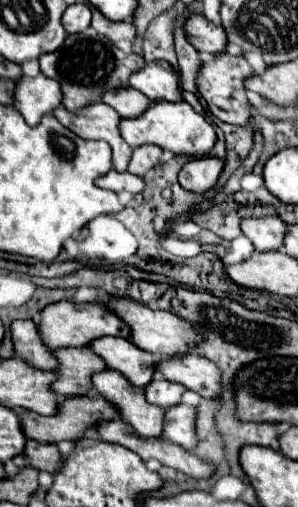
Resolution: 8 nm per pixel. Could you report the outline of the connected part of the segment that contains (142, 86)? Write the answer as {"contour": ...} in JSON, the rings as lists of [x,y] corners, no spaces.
{"contour":[[[166,61],[146,63],[138,73],[130,75],[130,87],[144,93],[150,101],[166,99],[180,101],[182,89],[178,85],[178,75]]]}

